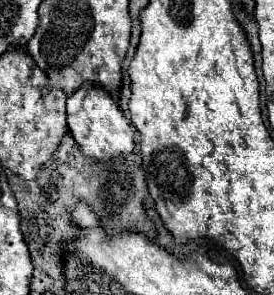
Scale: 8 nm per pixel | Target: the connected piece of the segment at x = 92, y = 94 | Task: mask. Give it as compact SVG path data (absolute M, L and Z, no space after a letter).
M82 85L74 95L68 97L68 127L82 149L82 153L96 161L110 161L110 159L126 159L126 155L132 155L134 151L134 127L124 119L120 107L114 103L114 99L96 85Z

